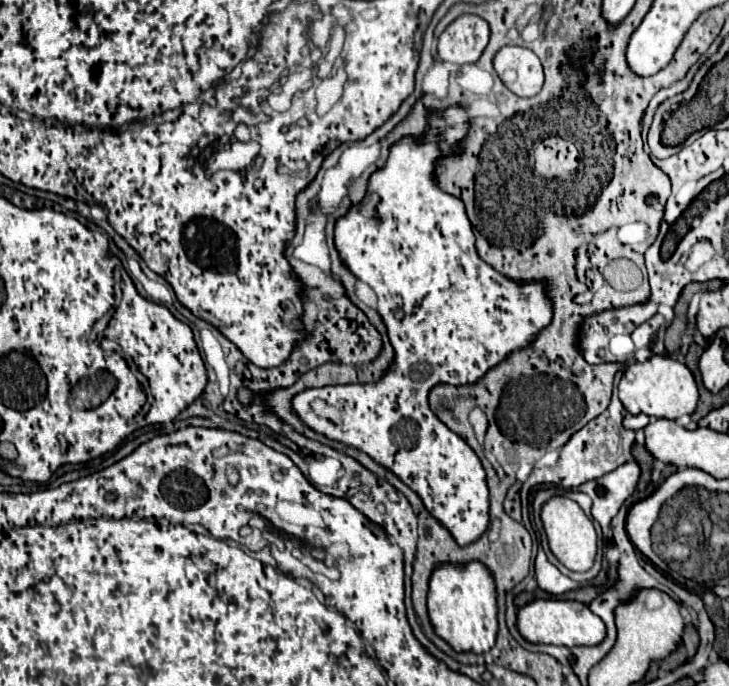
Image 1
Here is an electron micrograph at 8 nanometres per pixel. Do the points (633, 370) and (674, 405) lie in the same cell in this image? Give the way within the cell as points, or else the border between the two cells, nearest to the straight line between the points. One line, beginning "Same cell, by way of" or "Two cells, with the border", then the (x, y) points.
Same cell, by way of (651, 387)

